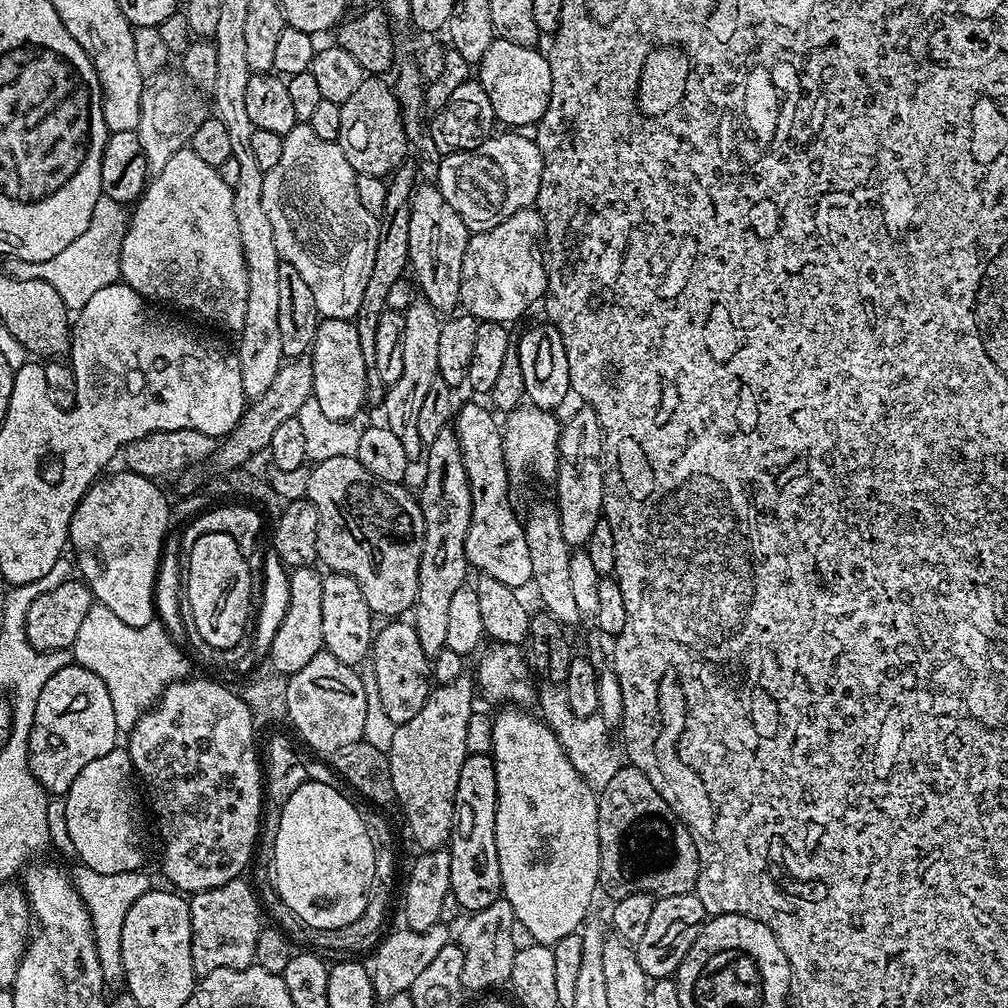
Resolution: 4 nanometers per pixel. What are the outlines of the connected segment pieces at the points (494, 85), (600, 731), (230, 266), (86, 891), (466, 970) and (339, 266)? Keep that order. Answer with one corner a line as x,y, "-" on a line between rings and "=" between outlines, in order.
498,38
480,59
478,79
482,90
486,90
486,94
490,98
490,106
494,106
497,121
501,125
509,124
507,126
509,129
517,130
527,124
536,124
546,114
546,106
552,97
552,79
550,78
548,57
543,51
540,51
539,47
527,48
=
543,683
536,692
536,706
539,715
545,724
551,726
551,730
558,737
560,745
564,748
567,756
571,760
571,764
578,770
580,777
590,786
592,792
599,794
600,791
606,788
607,783
614,778
614,774
622,767
622,758
619,751
610,746
611,727
601,718
599,713
587,717
573,717
569,710
569,698
566,695
566,690
563,685
552,685
=
191,147
178,150
162,170
155,173
149,179
143,195
135,201
134,209
136,213
131,213
130,223
123,233
123,240
120,243
120,277
119,279
125,284
129,284
132,289
143,296
149,302
159,302
161,305
169,306
173,304
176,308
185,308
188,312
193,312
196,316
201,316
204,320
209,320
212,324
217,324
220,328
229,328
232,334
239,334
242,326
246,322
246,258
242,254
242,238
238,232
238,218
234,218
234,198
232,189
222,182
219,171
214,166
206,166
198,154
192,152
=
83,864
75,865
76,868
70,872
70,877
78,894
83,900
93,924
93,937
97,948
98,960
102,970
103,982
105,987
112,992
121,991
125,987
125,966
122,965
122,927
126,920
126,914
129,913
130,906
142,896
142,894
151,891
152,884
145,875
145,871
120,871
120,872
100,872
90,870
=
503,898
490,902
486,910
471,913
463,921
464,929
460,932
458,943
464,951
464,965
462,966
462,986
472,994
480,994
485,990
492,990
495,984
511,981
514,954
511,929
513,929
516,915
510,902
=
307,122
296,123
283,138
282,158
278,166
264,173
262,182
262,206
266,206
270,226
274,226
274,246
281,261
294,266
310,286
323,319
354,321
373,269
380,221
366,210
366,206
362,206
358,198
356,171
350,162
346,162
346,154
337,141
318,138

